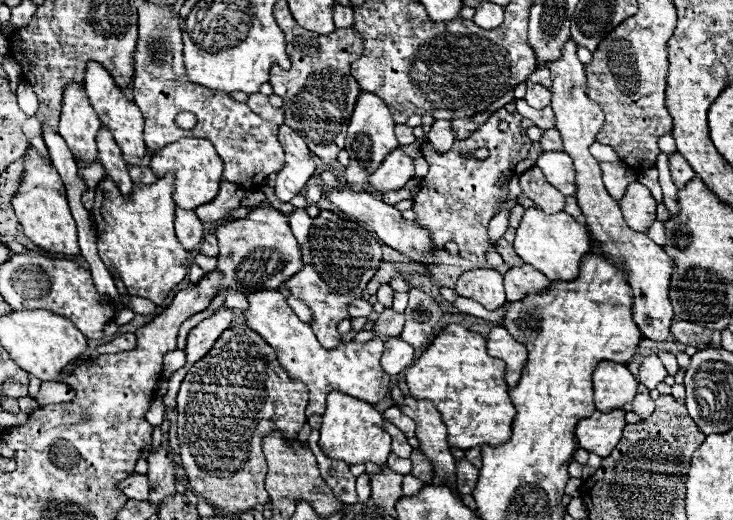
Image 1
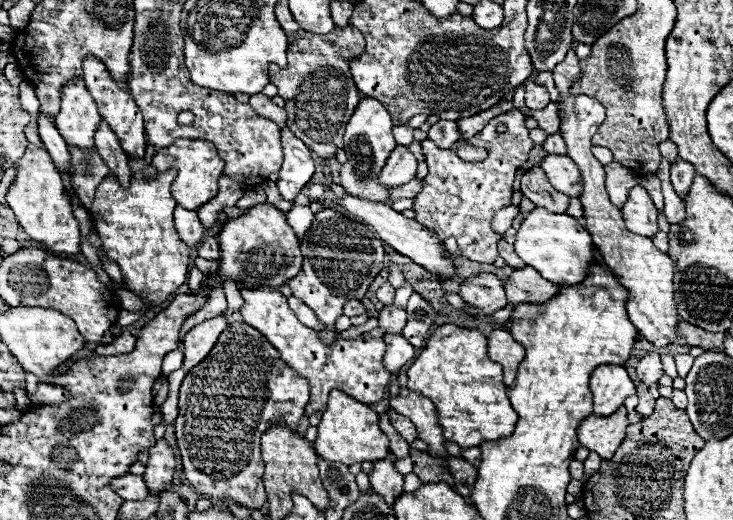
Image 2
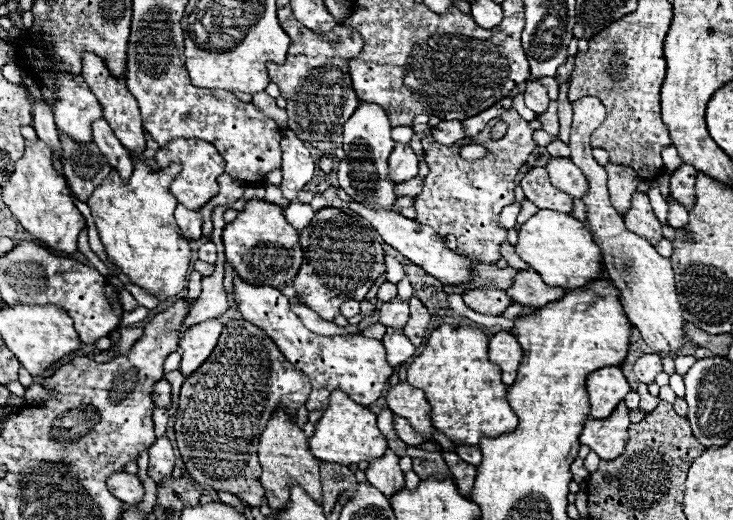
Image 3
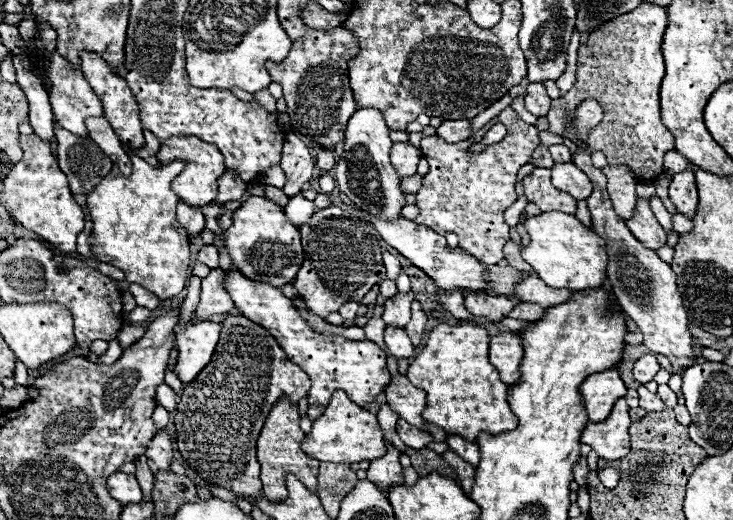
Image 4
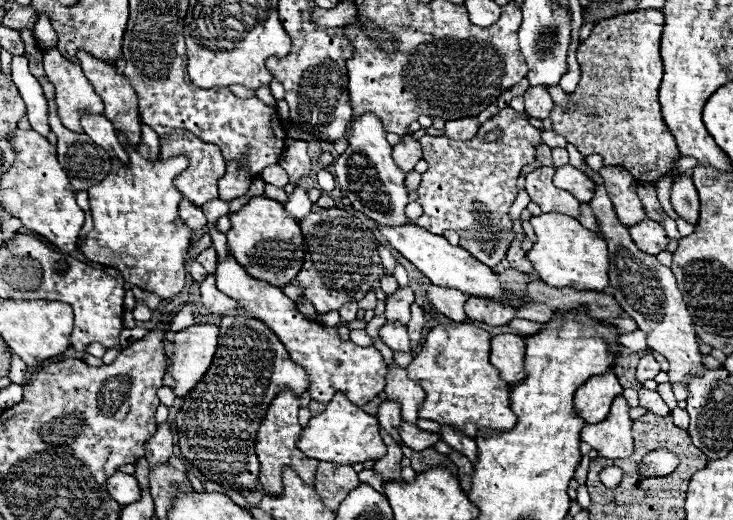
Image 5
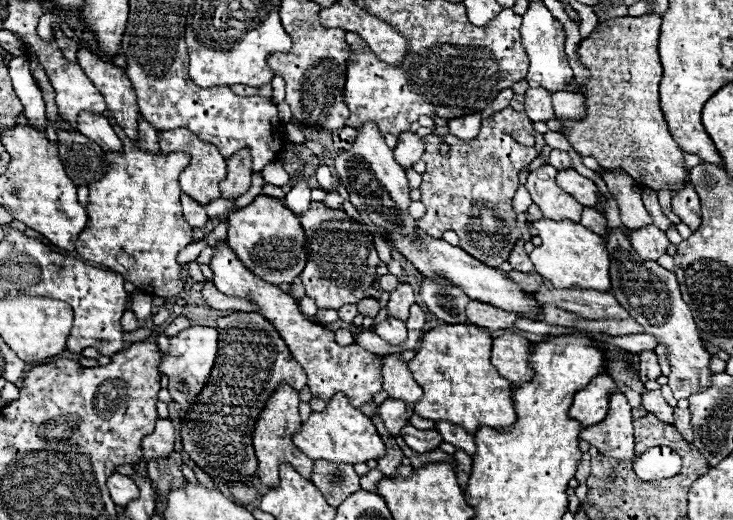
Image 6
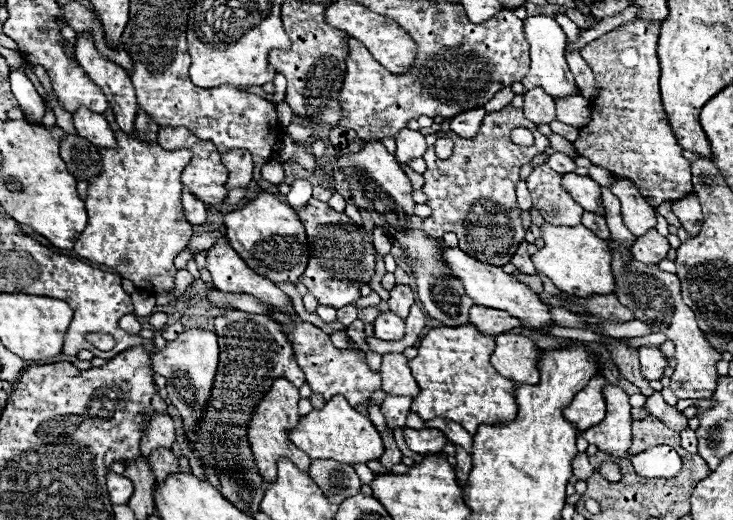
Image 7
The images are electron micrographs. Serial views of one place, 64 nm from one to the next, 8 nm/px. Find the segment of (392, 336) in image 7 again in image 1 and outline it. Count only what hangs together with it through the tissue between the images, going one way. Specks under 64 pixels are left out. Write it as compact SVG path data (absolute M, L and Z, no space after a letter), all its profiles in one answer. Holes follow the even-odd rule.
M386 338L386 350L382 354L382 368L386 374L394 376L408 368L414 360L414 348L400 338Z

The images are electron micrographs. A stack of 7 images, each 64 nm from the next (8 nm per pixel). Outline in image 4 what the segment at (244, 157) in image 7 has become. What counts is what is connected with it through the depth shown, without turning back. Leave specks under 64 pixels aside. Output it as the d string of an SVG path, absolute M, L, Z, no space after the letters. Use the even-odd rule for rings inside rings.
M228 172L218 178L218 186L220 186L220 192L214 200L216 204L226 204L230 200L240 200L242 194L248 188L246 182L240 182L240 178L236 178L236 174L228 174Z

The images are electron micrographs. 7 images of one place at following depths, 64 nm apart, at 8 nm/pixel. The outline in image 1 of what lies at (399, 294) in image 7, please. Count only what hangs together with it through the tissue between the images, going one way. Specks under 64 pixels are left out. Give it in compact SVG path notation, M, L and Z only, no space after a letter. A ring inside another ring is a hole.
M386 308L382 314L380 314L380 318L376 320L376 324L374 324L374 334L378 336L378 338L394 338L394 336L400 336L400 330L402 330L402 326L404 326L404 314L398 314L398 312L394 312L392 308Z

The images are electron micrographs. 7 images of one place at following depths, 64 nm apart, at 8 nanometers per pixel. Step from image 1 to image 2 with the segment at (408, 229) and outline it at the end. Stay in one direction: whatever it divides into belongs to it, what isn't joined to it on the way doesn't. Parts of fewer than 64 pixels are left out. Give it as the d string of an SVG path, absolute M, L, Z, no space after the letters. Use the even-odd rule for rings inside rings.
M346 194L342 198L338 198L338 206L342 206L346 212L358 216L358 220L362 220L368 226L374 226L374 230L380 234L380 238L392 246L396 252L412 258L416 264L424 266L428 272L436 274L436 276L446 276L450 278L454 274L454 264L452 264L452 256L444 250L440 238L436 238L436 234L432 230L428 230L426 226L420 226L416 220L410 220L406 216L402 216L400 212L392 210L388 204L382 202L372 202L372 200L364 200L352 194Z

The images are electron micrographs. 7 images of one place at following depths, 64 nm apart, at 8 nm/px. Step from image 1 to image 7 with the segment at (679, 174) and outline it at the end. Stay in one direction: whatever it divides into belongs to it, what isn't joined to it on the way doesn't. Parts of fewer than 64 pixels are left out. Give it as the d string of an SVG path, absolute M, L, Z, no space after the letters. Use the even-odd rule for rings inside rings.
M686 194L684 198L672 202L672 212L678 216L682 226L686 228L688 234L698 234L700 226L704 222L702 212L700 212L700 202L696 194Z

